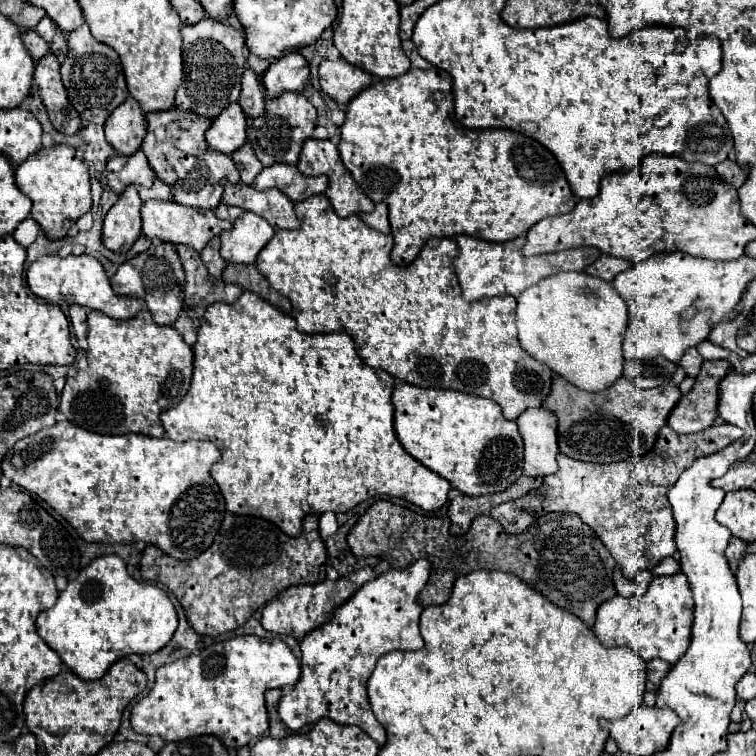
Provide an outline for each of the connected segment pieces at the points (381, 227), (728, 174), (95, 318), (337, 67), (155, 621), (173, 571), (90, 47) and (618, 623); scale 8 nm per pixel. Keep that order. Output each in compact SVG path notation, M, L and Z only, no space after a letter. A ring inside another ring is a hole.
M376 204L374 212L370 214L362 214L360 216L370 228L382 232L382 234L390 234L390 224L388 224L388 206L386 204Z
M724 160L722 164L718 164L716 174L718 174L718 178L722 178L728 184L732 184L734 188L740 188L748 178L748 170L738 166L736 162L730 162L730 160Z
M92 310L88 314L88 368L78 370L76 378L68 378L60 394L60 412L66 420L80 428L98 434L146 434L152 438L162 438L164 428L160 414L168 408L180 404L186 396L192 378L192 348L172 326L158 326L150 312L144 310L128 322L118 322L102 312Z
M344 58L332 62L320 62L320 86L322 90L336 100L338 104L348 104L358 92L372 84L372 74L354 64L346 62Z
M116 554L100 556L90 566L86 566L78 574L78 578L74 578L68 584L68 588L64 592L60 592L58 602L50 610L44 610L36 620L38 636L82 680L102 678L116 660L126 658L130 654L154 654L154 652L158 652L160 648L164 648L172 640L176 626L178 626L178 616L176 616L174 604L170 602L168 594L154 584L136 582L126 572L126 564L122 562L122 558Z
M226 514L214 544L194 560L178 562L162 550L146 546L140 576L164 584L182 604L188 624L198 634L216 638L240 628L258 608L264 608L286 588L326 580L326 546L318 534L318 514L304 518L304 530L298 538L286 538L280 528L262 518ZM258 586L270 594L260 594Z
M86 24L72 30L66 36L66 40L68 40L70 50L68 50L68 56L66 56L60 72L62 72L62 82L66 86L70 104L76 108L76 112L80 114L82 120L86 120L90 124L104 124L108 120L108 116L114 112L114 108L120 106L130 96L128 88L126 88L120 58L110 46L96 42Z
M682 572L674 576L654 576L646 594L634 598L614 596L606 600L598 608L594 634L606 648L630 646L644 662L652 658L662 658L674 664L689 646L693 607L692 592Z

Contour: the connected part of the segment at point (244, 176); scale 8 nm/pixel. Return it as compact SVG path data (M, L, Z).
M248 142L232 154L232 160L234 160L236 168L240 170L240 180L242 180L244 184L252 184L254 178L258 176L258 172L264 168L264 166L260 164L260 160L254 156L254 150L250 148Z

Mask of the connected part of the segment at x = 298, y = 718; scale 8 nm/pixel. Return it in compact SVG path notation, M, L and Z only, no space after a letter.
M416 560L404 570L388 570L364 584L344 606L340 606L326 626L310 632L302 648L302 674L280 700L278 712L290 730L300 730L304 724L316 724L320 718L336 720L338 724L360 726L378 746L386 742L386 730L372 716L366 682L380 656L392 650L420 650L424 640L420 636L420 612L416 602L420 590L426 586L430 572L428 560Z

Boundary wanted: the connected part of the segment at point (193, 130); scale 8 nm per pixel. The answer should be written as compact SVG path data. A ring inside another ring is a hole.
M172 108L172 110L166 110L166 112L146 114L146 122L148 122L148 134L146 134L144 142L142 142L142 152L146 154L146 158L150 162L150 168L156 172L156 176L166 184L174 184L174 180L178 180L178 178L176 178L174 168L168 164L164 152L168 148L178 148L182 152L204 152L206 150L204 132L210 128L212 120L206 118L206 116L188 114L188 112Z

